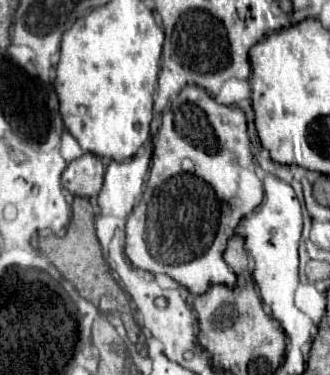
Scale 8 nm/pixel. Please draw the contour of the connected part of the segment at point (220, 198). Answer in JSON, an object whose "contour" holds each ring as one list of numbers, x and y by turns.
{"contour":[[185,86,179,92,179,96,171,102,171,106,163,112,163,122,161,122,157,140,153,144,157,148,153,150,153,164,151,164,149,182,145,186,145,192,143,192,143,198,141,198,139,206,133,208,133,212,131,212,129,220,127,220,127,226,125,226,125,254,127,254,127,258,131,260,131,264,135,268,141,268,141,270,151,272,151,274,167,274,167,276,171,276,181,286,185,286,191,294,203,294,213,284,225,284,225,286,233,288,237,278,235,278,235,272,223,260,223,250,227,246,227,240,235,234,235,226,239,224,239,220,245,214,253,212,261,204,261,200,263,200,263,182,259,180,259,176,255,172,255,162,253,162,253,154,251,154,251,142,249,142,249,136,247,136,245,112,241,108,237,108,237,106,217,104,201,86]]}

